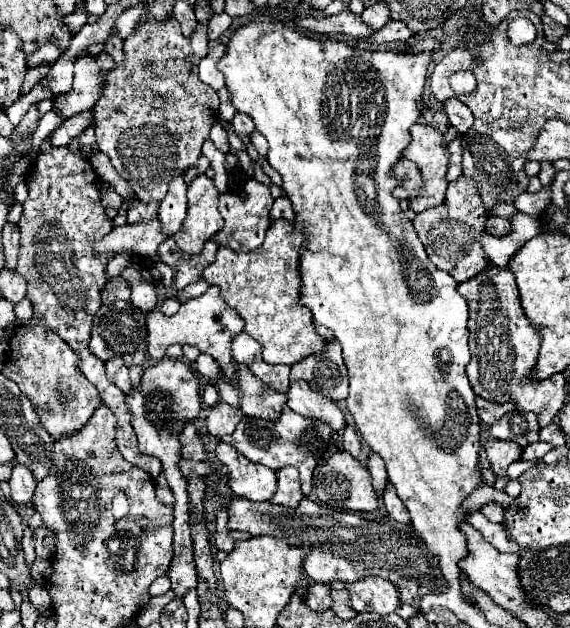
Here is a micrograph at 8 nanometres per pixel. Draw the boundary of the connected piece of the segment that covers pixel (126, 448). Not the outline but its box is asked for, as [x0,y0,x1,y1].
[17,139,161,479]

